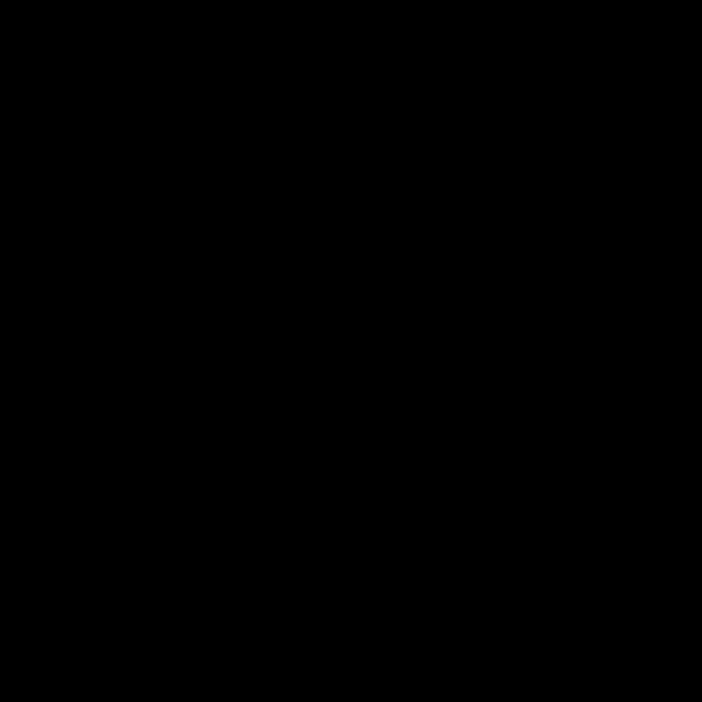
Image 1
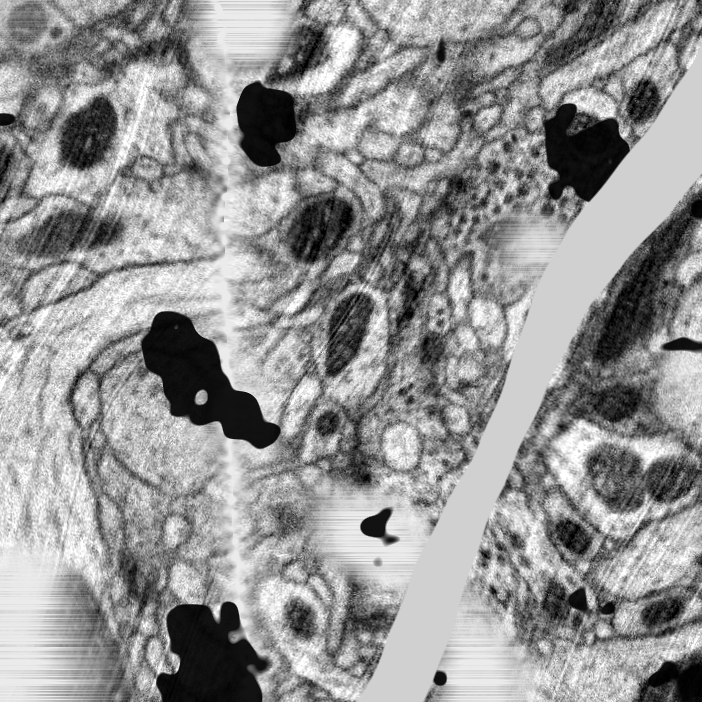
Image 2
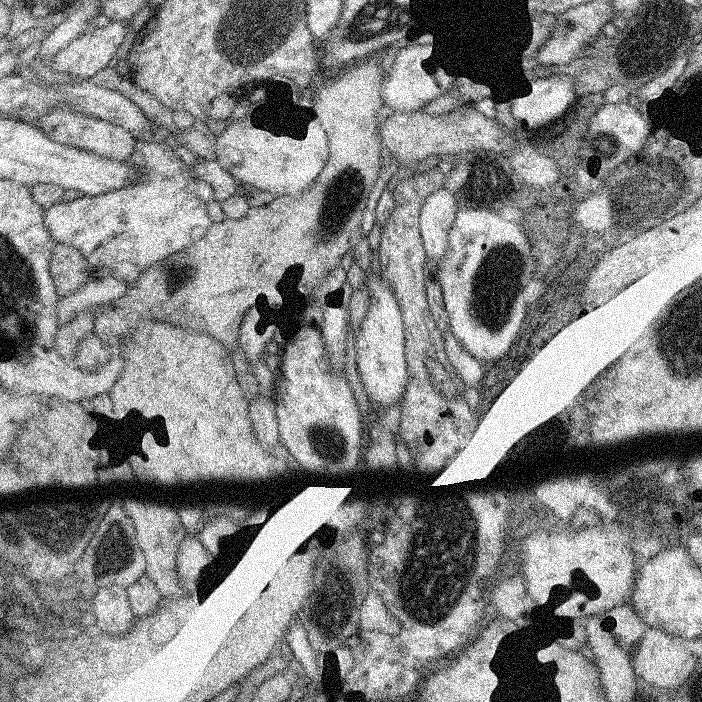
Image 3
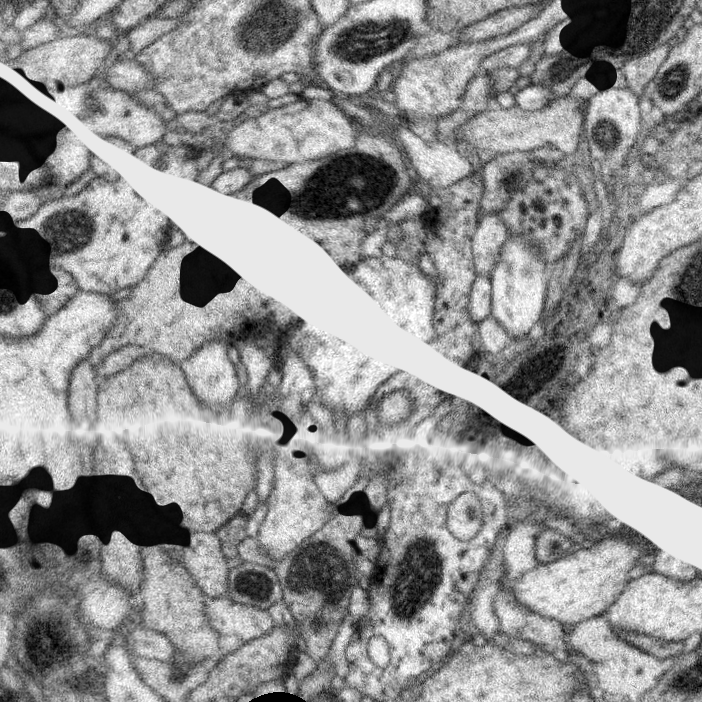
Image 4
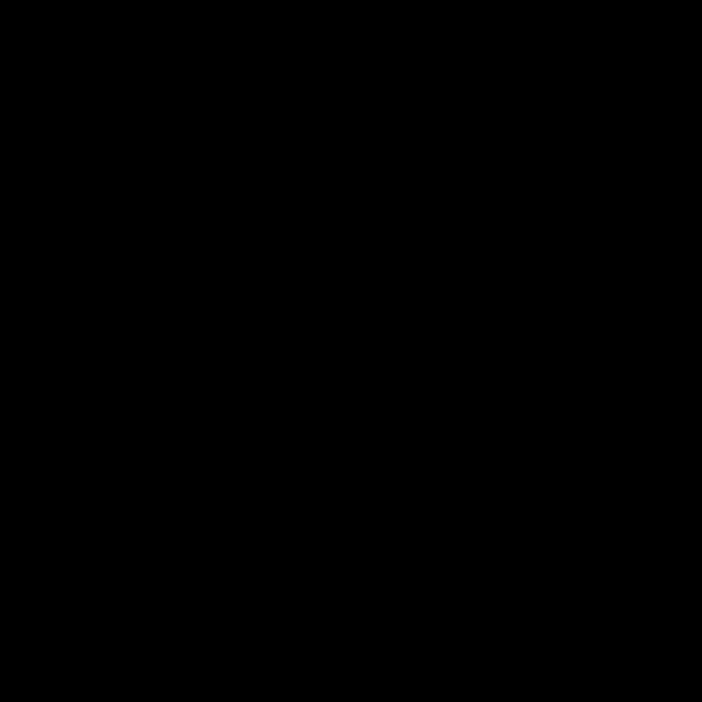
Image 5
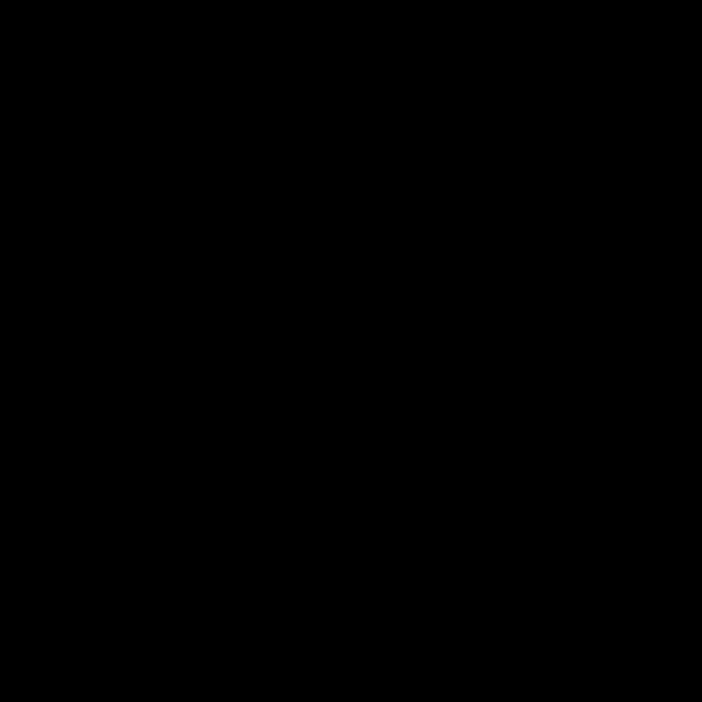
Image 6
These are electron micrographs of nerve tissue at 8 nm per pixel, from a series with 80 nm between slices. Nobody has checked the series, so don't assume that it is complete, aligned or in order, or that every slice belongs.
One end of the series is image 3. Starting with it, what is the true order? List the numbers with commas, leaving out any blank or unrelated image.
3, 4, 2

